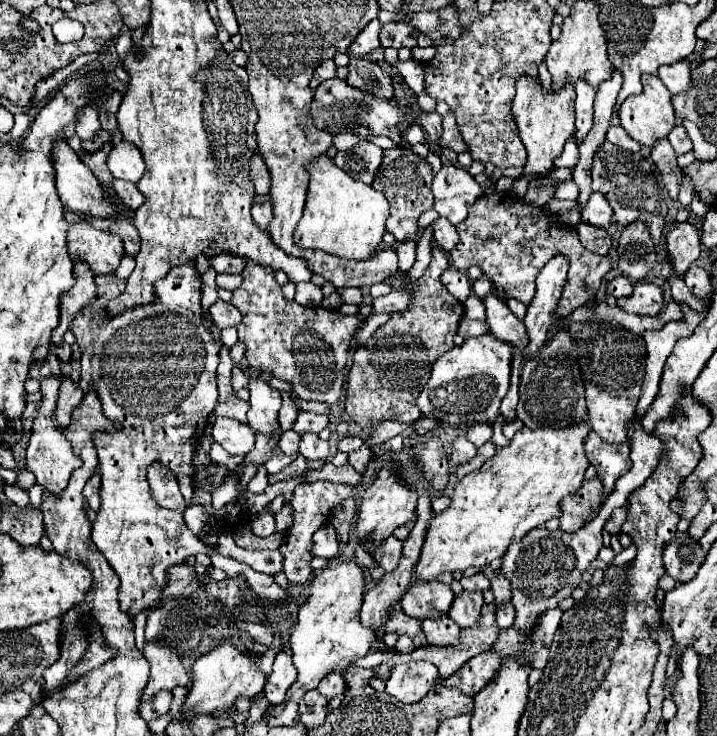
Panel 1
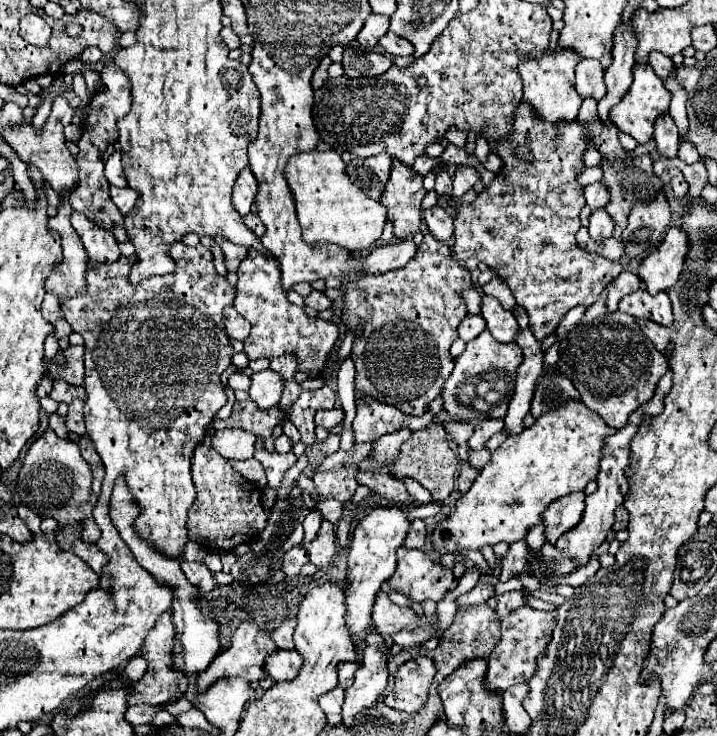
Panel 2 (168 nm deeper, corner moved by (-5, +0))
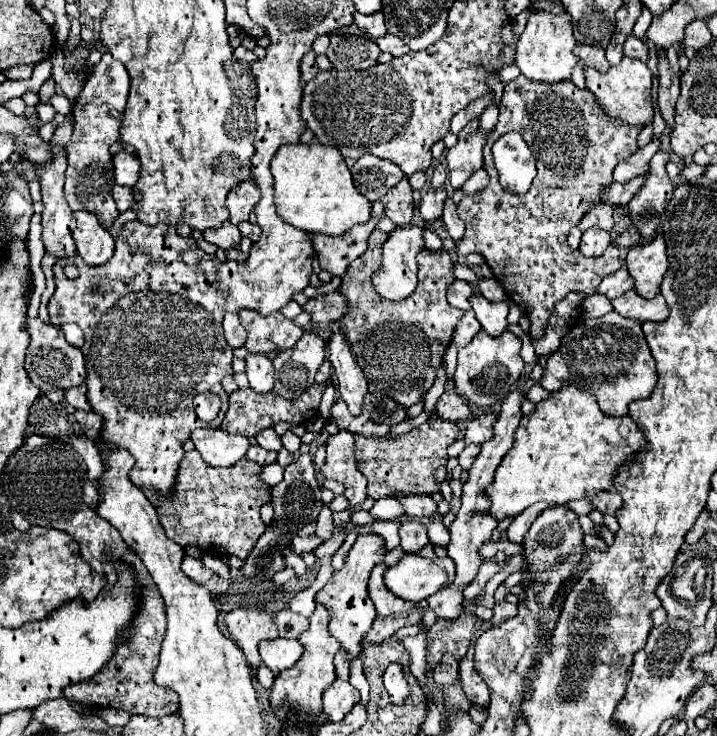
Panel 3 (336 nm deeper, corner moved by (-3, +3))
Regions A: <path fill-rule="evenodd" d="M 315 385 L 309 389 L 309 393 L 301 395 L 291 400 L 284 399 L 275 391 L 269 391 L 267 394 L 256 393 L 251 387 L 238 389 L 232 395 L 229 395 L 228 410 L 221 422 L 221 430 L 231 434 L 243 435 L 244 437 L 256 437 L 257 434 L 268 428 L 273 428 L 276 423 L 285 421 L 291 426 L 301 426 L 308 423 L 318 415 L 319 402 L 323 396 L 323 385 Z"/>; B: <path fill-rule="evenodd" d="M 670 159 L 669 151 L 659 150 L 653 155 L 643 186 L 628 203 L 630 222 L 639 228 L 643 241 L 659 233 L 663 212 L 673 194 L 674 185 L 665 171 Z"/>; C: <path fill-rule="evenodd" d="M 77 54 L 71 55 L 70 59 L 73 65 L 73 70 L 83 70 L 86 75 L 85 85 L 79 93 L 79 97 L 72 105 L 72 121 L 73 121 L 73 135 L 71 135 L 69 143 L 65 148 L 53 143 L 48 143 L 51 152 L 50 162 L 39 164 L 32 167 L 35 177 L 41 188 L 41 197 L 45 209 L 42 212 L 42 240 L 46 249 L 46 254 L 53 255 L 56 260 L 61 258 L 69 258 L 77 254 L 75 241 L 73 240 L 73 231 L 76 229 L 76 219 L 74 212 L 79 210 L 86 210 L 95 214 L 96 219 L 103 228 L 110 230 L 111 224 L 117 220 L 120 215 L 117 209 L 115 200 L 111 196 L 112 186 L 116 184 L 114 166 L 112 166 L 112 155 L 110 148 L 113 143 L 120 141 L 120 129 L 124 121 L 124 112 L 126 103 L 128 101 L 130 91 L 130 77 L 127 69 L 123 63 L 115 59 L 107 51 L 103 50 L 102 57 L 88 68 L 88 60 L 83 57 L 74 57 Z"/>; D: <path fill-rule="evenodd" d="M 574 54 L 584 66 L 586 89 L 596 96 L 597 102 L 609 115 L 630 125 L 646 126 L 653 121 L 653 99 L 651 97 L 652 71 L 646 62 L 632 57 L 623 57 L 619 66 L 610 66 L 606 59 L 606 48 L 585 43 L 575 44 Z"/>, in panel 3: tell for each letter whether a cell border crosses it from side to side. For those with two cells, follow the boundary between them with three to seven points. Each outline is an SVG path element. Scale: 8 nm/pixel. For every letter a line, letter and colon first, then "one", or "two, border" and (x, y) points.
A: one
B: one
C: two, border (65, 148), (67, 165), (63, 184), (63, 196), (73, 212)
D: two, border (609, 65), (604, 72), (592, 66), (584, 67)

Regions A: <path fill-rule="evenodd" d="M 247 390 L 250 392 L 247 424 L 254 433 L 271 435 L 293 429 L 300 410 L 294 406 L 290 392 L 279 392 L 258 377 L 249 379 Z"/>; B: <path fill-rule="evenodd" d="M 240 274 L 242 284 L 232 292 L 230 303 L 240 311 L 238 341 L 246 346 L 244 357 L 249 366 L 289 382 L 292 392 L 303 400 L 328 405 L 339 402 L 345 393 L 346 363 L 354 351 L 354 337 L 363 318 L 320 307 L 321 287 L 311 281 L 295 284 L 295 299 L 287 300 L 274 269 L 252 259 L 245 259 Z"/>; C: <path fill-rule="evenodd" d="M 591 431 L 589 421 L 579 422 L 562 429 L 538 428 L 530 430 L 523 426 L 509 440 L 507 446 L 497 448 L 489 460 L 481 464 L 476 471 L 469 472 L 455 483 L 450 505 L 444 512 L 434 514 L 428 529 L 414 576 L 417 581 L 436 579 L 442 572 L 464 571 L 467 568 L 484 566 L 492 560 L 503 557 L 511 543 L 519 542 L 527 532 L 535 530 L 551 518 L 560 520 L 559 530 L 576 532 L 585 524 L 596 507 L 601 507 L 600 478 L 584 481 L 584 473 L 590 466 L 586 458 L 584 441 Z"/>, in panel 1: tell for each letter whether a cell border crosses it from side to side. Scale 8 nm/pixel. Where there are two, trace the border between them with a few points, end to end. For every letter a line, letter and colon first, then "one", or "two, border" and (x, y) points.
A: two, border (281, 392), (282, 403), (277, 414), (280, 430)
B: two, border (294, 299), (300, 304), (319, 307)
C: two, border (584, 481), (575, 492), (568, 494), (558, 504), (560, 510), (558, 518)

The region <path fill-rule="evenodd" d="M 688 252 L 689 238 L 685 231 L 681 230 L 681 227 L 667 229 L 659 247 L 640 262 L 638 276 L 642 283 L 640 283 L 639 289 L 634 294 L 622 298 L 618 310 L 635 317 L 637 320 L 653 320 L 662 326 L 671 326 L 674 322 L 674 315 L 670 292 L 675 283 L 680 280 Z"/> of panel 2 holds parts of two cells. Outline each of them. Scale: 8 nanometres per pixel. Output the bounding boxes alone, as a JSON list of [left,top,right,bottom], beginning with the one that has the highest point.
[[639,227,689,294],[618,283,674,326]]

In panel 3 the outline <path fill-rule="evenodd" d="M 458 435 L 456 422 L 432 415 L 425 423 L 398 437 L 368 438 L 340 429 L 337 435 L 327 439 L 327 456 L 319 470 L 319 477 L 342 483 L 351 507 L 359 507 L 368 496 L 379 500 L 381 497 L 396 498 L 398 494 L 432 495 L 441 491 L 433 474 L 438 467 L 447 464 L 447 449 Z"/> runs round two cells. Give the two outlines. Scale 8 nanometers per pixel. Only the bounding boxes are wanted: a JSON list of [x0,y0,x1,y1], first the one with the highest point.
[[354,416,459,497],[319,429,368,507]]

